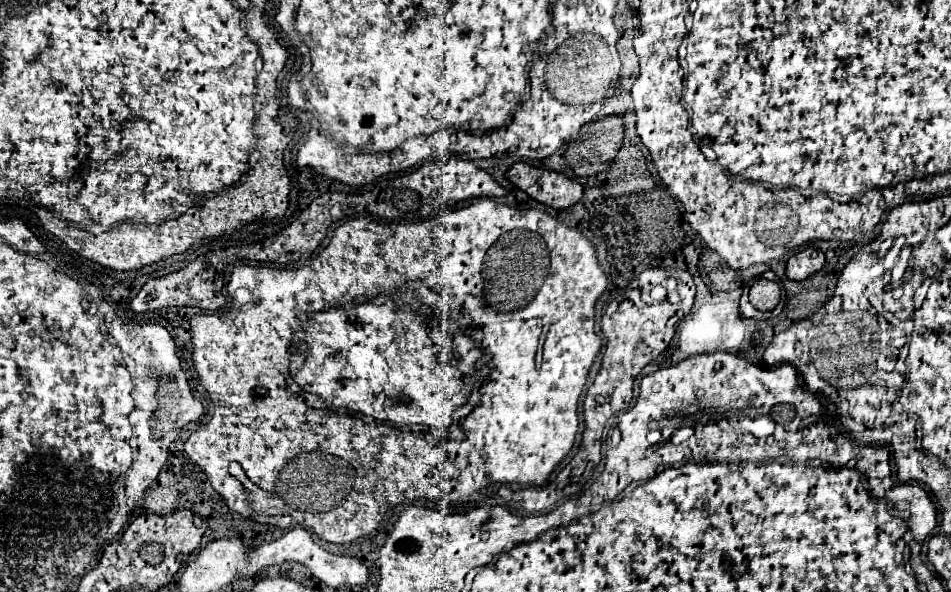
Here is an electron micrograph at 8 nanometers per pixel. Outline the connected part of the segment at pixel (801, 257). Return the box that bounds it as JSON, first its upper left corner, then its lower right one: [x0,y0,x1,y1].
[786,247,824,281]

